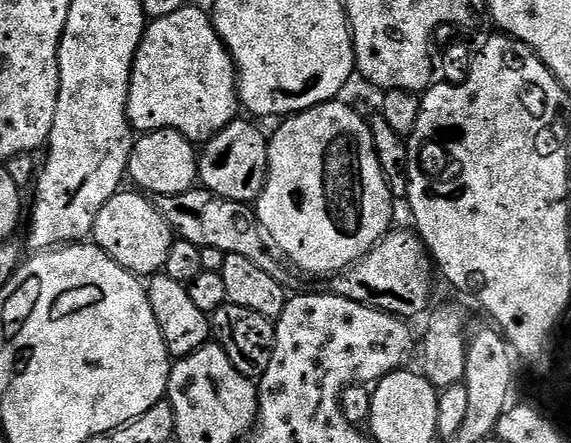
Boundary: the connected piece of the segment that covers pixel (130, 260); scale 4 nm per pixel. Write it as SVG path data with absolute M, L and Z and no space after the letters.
M140 192L135 193L115 194L104 205L102 212L98 212L91 237L95 245L106 251L123 270L129 270L137 276L151 276L163 271L166 252L170 252L174 241L174 231L160 215L151 197Z

